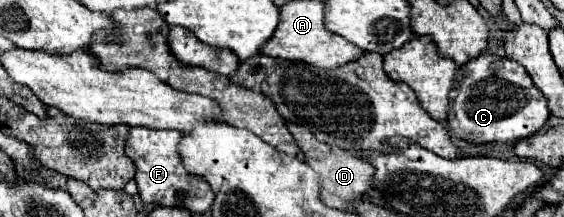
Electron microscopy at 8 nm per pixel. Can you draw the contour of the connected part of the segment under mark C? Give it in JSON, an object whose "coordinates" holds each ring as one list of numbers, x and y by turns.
{"coordinates":[[480,54,466,70,458,70,458,82,454,82,454,98,450,106,450,134,468,142,512,142,528,138,540,132,548,118,548,100,534,86,530,74,510,58,494,54]]}

